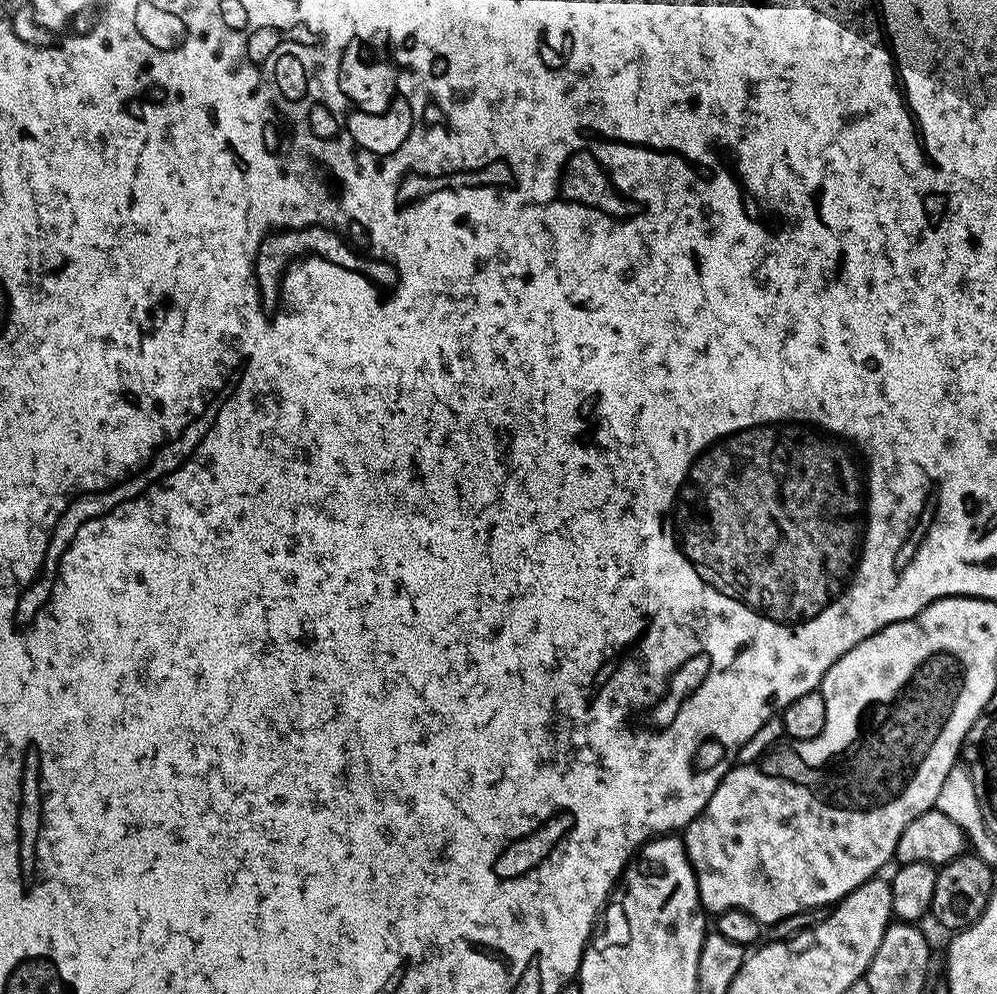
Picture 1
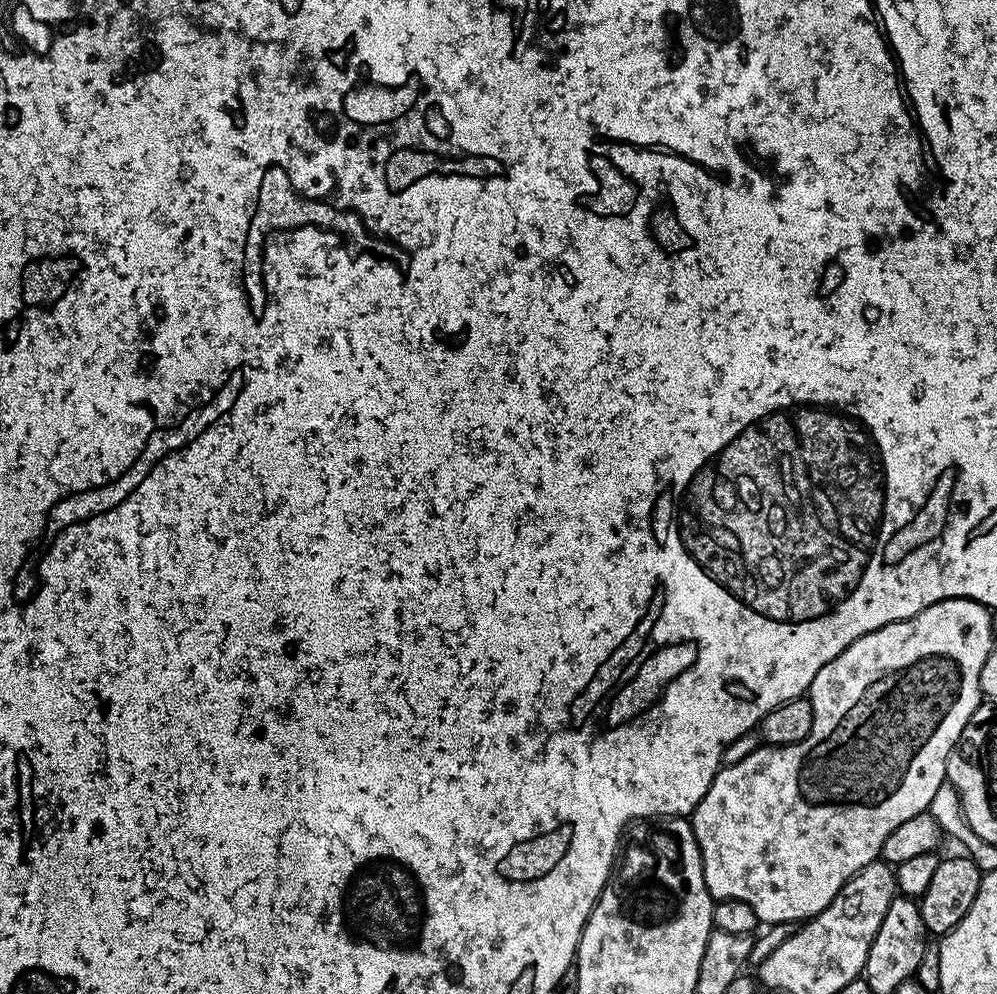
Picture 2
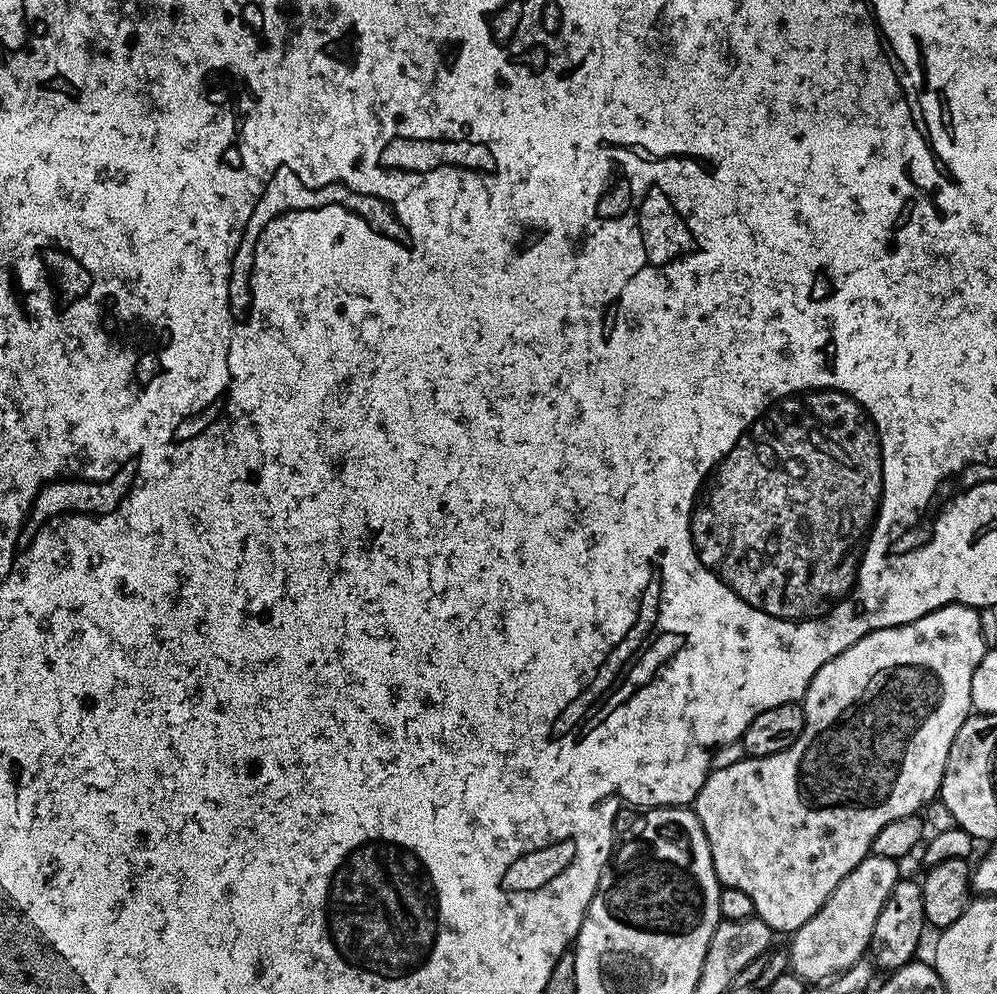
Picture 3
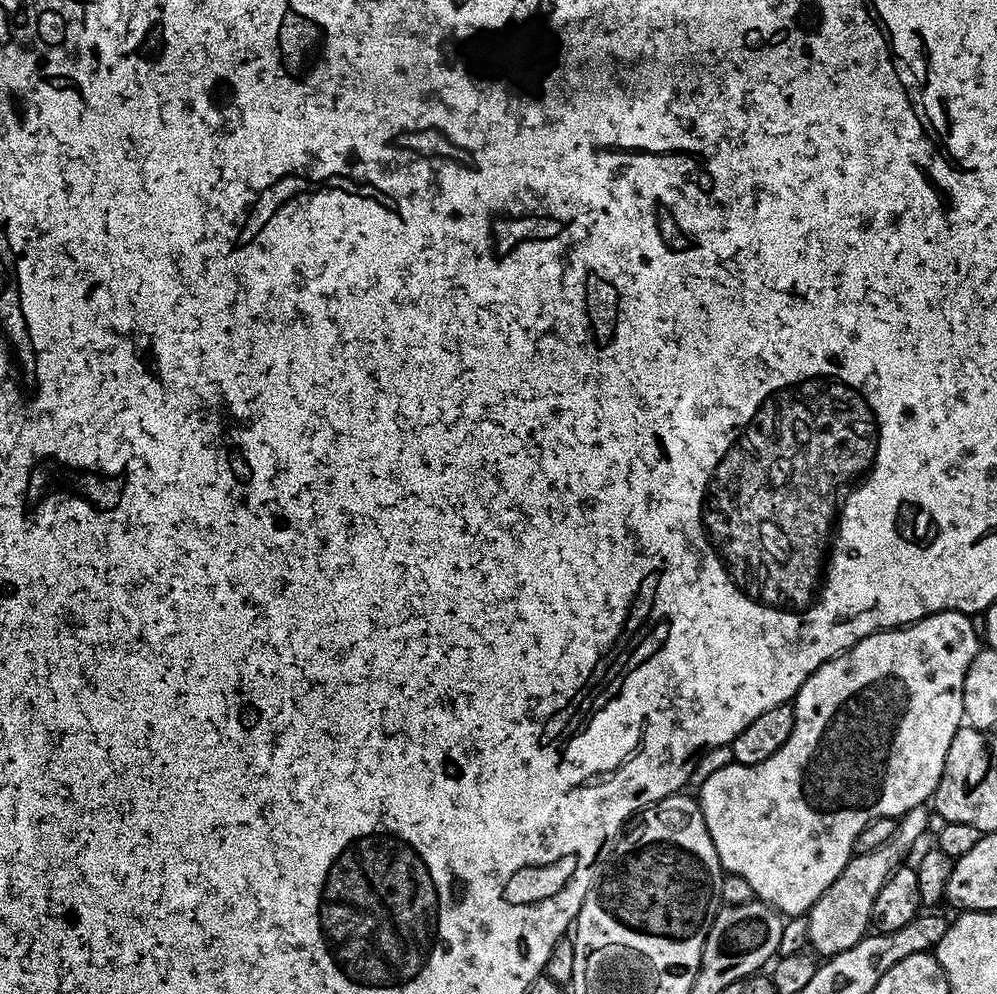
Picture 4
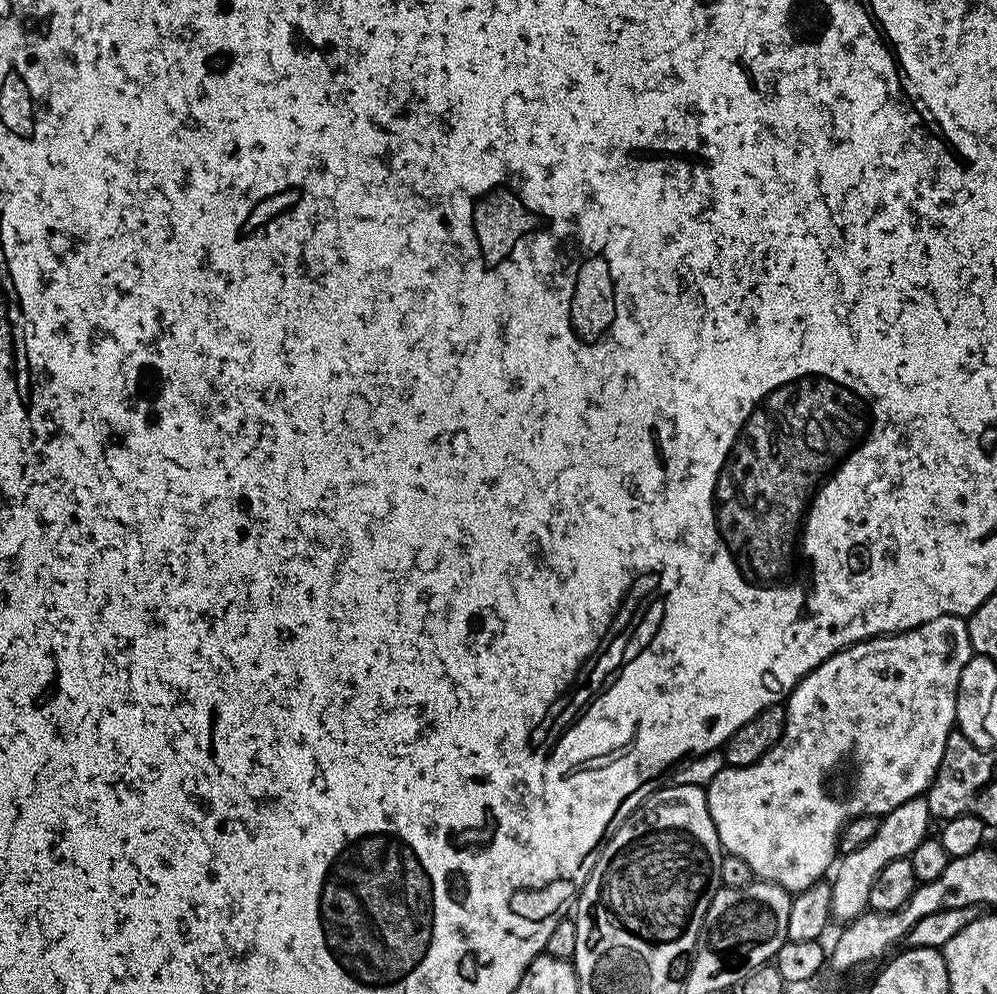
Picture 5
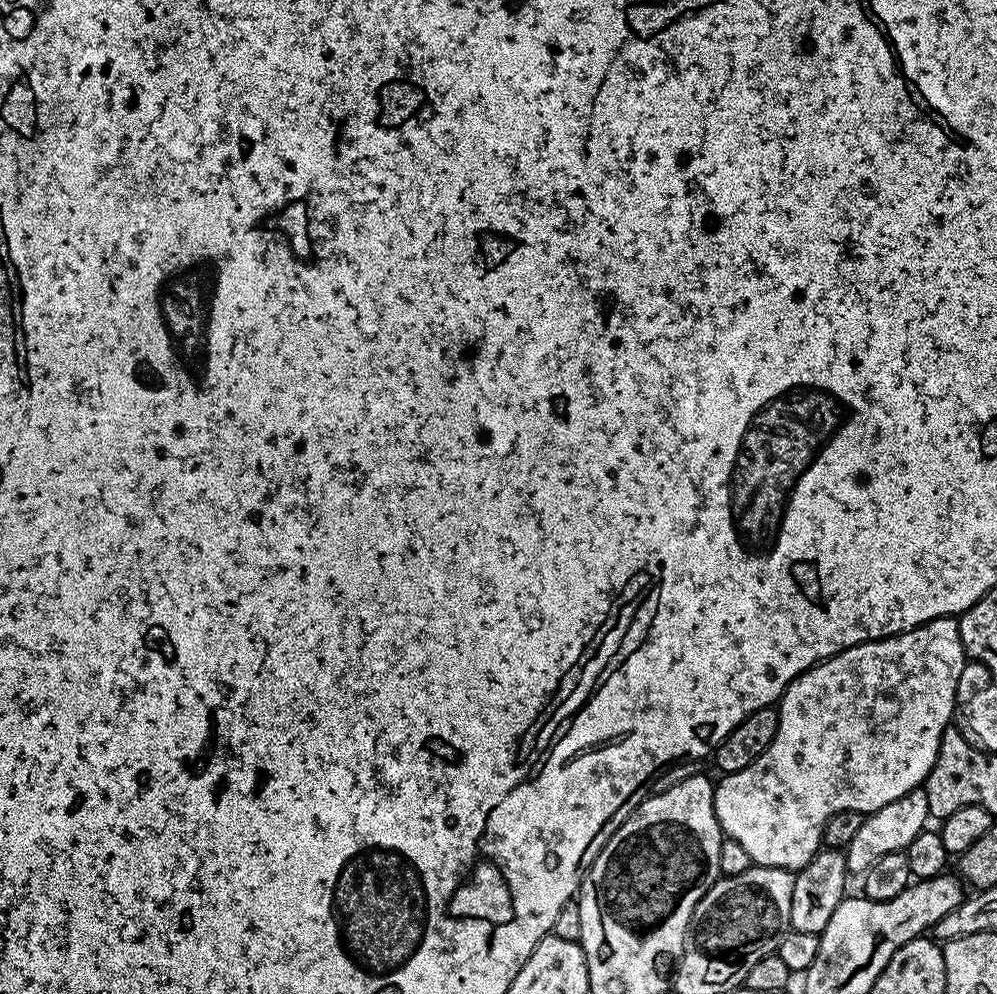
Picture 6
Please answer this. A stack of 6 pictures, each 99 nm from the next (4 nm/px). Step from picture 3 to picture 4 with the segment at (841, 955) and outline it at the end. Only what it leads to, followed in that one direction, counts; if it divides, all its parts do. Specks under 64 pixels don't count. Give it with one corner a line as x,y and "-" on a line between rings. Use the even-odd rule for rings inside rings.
921,806
911,808
896,820
894,834
878,850
870,850
866,854
855,854
847,866
838,874
838,878
818,898
812,911
807,913
808,941
811,951
827,958
842,950
850,950
869,931
872,924
874,898
878,898
878,890
882,890
882,882
901,863
900,860
920,840
920,835
928,832
929,809

